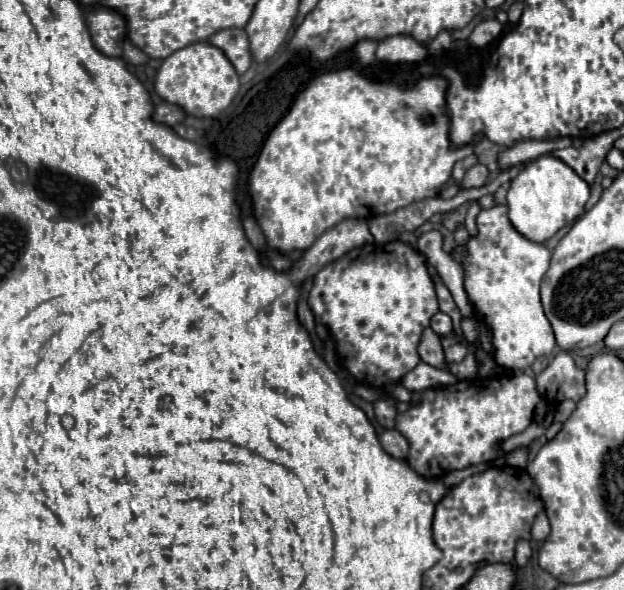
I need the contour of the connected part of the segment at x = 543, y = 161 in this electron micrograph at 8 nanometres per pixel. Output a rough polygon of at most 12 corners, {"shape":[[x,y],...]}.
{"shape":[[546,154],[506,194],[508,218],[542,244],[584,212],[590,186]]}

